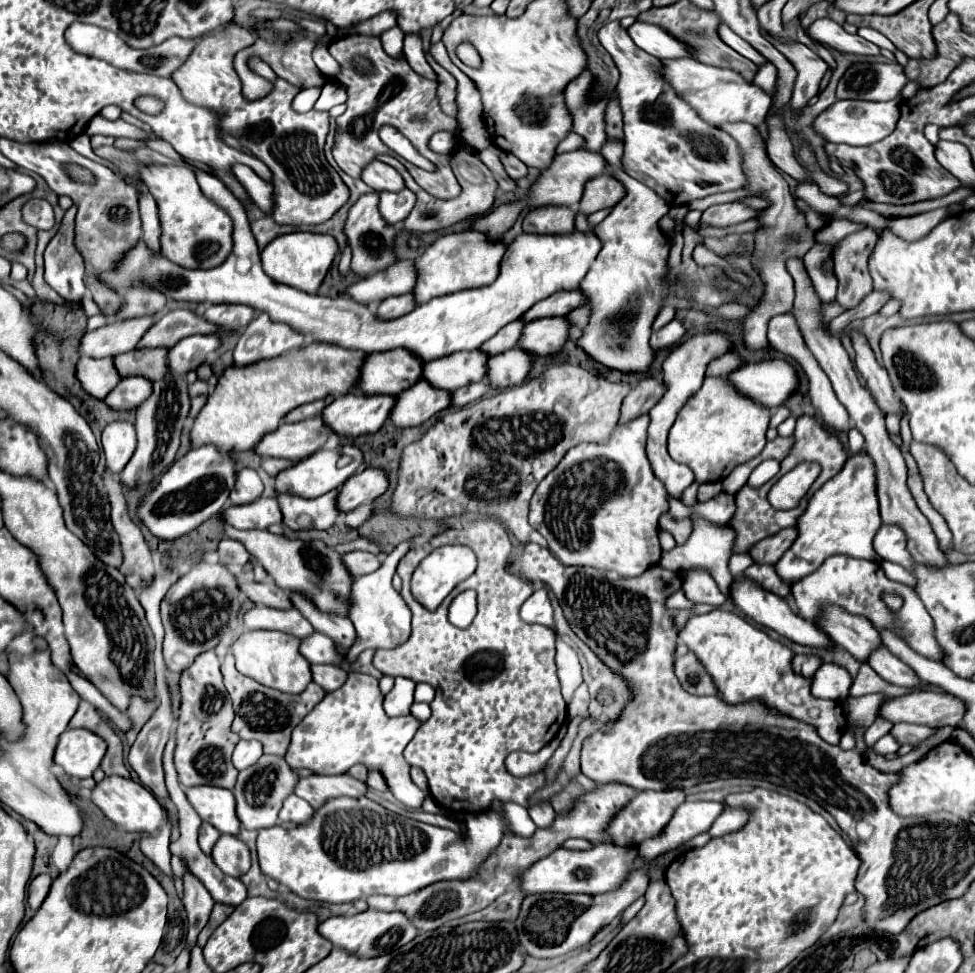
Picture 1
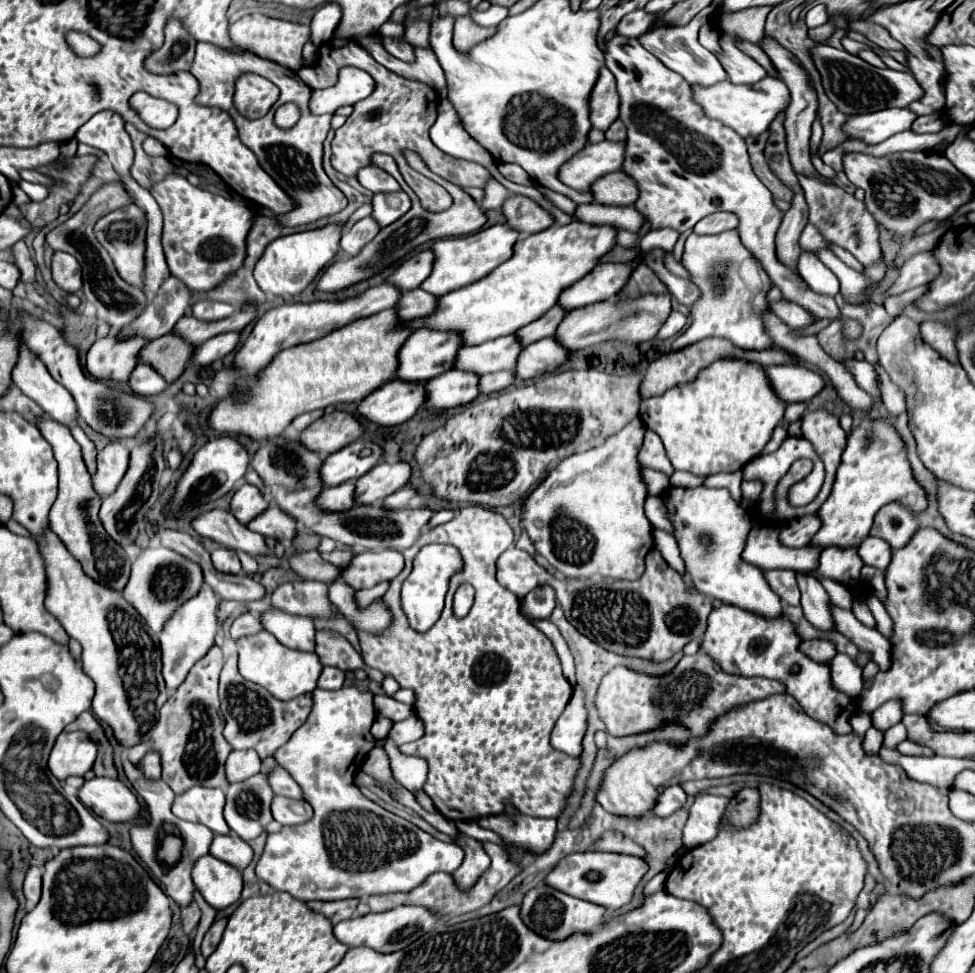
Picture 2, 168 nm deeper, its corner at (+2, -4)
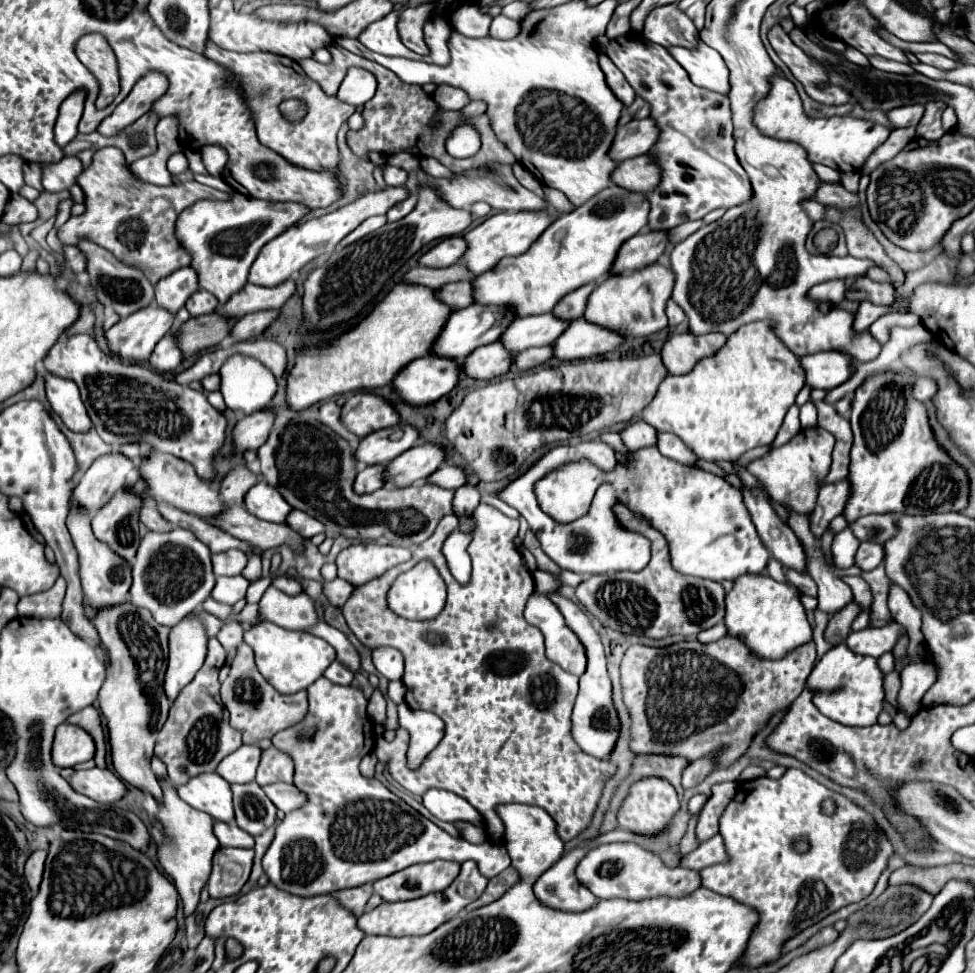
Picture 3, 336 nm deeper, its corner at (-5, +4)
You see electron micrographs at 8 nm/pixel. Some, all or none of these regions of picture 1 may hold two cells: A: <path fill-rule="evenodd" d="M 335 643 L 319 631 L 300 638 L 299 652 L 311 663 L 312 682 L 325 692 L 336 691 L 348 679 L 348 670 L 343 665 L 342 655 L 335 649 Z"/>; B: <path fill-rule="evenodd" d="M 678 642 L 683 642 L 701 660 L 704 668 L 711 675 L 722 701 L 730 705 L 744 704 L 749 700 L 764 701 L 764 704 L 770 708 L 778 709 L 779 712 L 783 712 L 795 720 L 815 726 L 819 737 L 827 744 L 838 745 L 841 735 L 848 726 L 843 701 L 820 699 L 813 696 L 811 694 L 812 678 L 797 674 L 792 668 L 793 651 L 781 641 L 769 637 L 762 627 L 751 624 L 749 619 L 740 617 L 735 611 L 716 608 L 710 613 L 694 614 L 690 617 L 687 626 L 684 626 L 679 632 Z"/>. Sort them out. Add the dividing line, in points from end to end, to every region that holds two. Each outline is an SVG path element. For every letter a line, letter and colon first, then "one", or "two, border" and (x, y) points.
A: two, border (342, 664), (318, 663), (311, 665)
B: one

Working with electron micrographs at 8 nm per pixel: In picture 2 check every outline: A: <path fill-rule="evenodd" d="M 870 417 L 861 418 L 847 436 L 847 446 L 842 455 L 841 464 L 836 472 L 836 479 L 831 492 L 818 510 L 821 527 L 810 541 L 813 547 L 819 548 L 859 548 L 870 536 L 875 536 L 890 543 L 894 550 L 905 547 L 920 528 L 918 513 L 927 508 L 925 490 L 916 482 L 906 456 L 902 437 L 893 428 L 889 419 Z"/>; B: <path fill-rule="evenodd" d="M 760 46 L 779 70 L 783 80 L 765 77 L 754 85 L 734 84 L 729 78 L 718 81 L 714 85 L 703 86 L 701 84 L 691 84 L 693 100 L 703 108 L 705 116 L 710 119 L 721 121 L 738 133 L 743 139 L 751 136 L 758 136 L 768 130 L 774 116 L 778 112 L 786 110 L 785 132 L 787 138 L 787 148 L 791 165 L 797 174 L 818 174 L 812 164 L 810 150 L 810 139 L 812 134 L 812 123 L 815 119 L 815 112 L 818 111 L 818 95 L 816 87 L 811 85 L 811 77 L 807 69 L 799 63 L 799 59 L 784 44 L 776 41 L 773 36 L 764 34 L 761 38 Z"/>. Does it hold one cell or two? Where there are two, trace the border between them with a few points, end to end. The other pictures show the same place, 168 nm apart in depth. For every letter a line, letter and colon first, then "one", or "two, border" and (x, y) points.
A: two, border (916, 517), (898, 500), (890, 500), (874, 515), (869, 530), (870, 535)
B: two, border (783, 80), (788, 88), (790, 98), (786, 109)

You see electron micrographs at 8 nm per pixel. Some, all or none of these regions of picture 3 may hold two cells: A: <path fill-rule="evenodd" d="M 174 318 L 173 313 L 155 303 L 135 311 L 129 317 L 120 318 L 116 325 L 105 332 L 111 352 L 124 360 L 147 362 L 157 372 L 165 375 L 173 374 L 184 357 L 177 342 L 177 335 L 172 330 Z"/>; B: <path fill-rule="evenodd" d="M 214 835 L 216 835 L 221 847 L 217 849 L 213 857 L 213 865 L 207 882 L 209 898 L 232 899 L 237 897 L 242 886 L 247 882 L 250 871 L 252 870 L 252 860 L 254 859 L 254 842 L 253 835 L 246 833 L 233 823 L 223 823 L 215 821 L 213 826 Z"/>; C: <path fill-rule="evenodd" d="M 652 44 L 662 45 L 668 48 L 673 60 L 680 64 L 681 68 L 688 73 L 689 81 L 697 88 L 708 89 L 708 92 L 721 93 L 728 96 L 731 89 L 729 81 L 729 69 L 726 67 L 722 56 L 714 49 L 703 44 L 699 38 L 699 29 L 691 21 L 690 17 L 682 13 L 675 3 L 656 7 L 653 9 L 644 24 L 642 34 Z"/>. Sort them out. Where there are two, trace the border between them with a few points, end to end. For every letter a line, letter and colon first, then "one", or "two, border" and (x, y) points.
A: two, border (171, 330), (155, 345), (147, 361)
B: two, border (221, 847), (246, 847), (252, 849)
C: two, border (699, 39), (694, 49), (678, 45), (671, 45), (668, 48)

